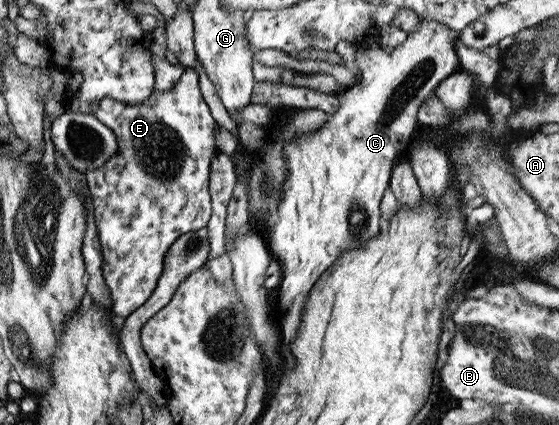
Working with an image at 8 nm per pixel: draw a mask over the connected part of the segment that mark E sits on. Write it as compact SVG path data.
M185 69L174 89L156 90L143 102L127 104L105 97L91 109L104 126L114 130L117 152L98 169L85 171L87 189L95 207L99 242L103 255L102 269L106 285L113 301L114 315L129 316L152 295L158 278L164 271L164 256L174 240L183 233L202 229L212 215L209 173L212 156L217 152L216 120L200 92L198 73Z

